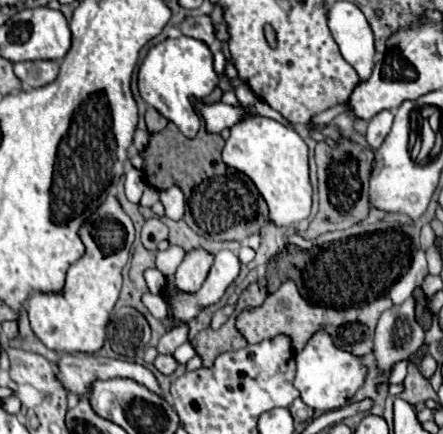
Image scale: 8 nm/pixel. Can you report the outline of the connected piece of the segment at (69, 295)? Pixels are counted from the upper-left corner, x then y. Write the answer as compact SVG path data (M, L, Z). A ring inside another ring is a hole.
M108 195L106 201L88 217L88 221L82 223L78 233L86 247L84 257L68 269L66 283L60 291L30 295L28 319L32 331L48 349L62 353L96 353L104 345L106 323L120 295L122 267L126 265L134 243L134 225L118 199Z

